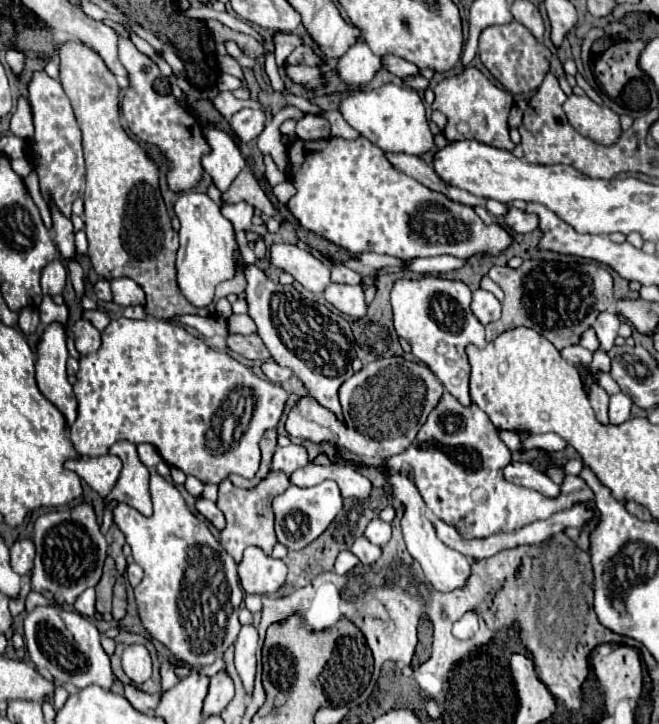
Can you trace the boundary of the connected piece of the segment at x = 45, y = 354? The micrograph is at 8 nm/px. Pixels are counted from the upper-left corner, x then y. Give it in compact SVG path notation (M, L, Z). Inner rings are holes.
M57 322L49 324L39 342L39 356L35 364L37 386L41 394L61 410L67 426L71 426L77 418L77 400L65 372L67 358L63 326Z

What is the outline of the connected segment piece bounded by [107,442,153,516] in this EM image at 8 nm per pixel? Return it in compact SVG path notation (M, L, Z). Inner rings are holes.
M117 442L111 446L109 452L121 458L123 470L115 488L109 492L107 498L125 502L135 510L139 510L143 516L151 516L153 506L149 494L149 470L139 462L135 446L131 442Z

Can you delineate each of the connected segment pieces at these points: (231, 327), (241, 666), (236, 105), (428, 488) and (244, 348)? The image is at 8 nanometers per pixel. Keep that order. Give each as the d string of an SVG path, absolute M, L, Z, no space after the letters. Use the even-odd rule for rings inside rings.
M233 314L231 318L227 318L227 330L229 330L229 334L249 336L249 334L253 334L257 328L255 328L253 318L249 318L247 314Z
M241 626L239 638L235 642L235 668L243 680L247 694L253 692L255 648L257 648L257 630L253 626Z
M220 91L219 94L211 100L211 102L215 108L217 108L219 113L222 114L222 116L224 116L227 120L230 120L231 116L235 114L235 112L244 107L260 109L265 112L265 108L260 103L253 102L252 99L239 100L228 91Z
M445 392L441 402L417 432L413 444L405 452L383 460L375 468L381 468L385 474L393 474L403 466L409 466L413 482L427 508L443 522L457 528L463 538L485 538L497 532L515 532L535 520L549 518L555 512L595 500L593 490L581 476L567 476L561 484L559 496L555 498L505 482L501 478L501 466L509 460L511 452L499 440L489 416L479 410L477 404L465 408ZM449 450L453 450L453 456Z
M253 334L251 338L233 338L233 350L239 350L239 354L251 358L251 360L269 360L271 354L265 348L265 344L261 342L261 338L257 334Z

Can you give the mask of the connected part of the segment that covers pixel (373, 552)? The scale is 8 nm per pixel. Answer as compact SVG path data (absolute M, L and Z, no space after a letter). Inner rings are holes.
M363 536L353 542L351 552L353 552L363 564L373 564L373 562L379 560L379 556L381 556L381 548L375 546L375 544L371 544L371 542L369 542L367 538L363 538Z

